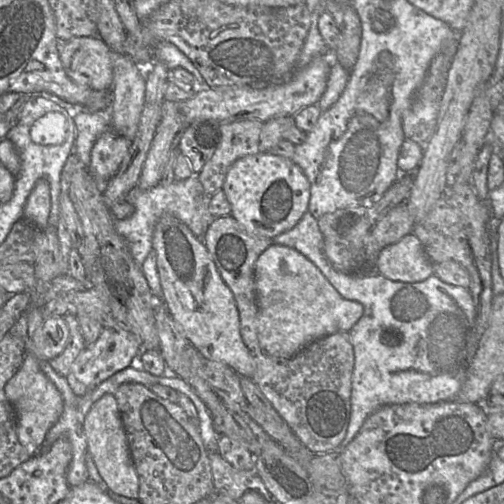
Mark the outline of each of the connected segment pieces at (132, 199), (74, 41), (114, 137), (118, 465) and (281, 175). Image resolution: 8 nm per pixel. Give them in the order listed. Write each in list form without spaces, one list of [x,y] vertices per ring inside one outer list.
[[[192,172],[187,179],[174,180],[169,185],[158,183],[149,189],[135,186],[125,196],[125,200],[133,205],[134,212],[128,218],[115,220],[115,231],[126,241],[132,258],[141,266],[146,256],[153,250],[154,230],[164,214],[173,215],[185,223],[196,237],[202,239],[209,225],[216,219],[209,211],[211,196],[205,192],[196,172]]]
[[[74,37],[60,42],[60,60],[67,76],[96,91],[110,90],[113,66],[110,49],[98,37]]]
[[[108,128],[95,141],[87,170],[97,183],[107,181],[117,173],[131,146],[131,140]]]
[[[104,394],[93,403],[83,421],[89,454],[103,481],[104,488],[116,495],[137,499],[139,478],[131,458],[127,435],[121,420],[117,401],[112,394]]]
[[[258,152],[235,161],[229,168],[222,190],[231,205],[231,216],[256,236],[274,239],[293,228],[308,210],[310,183],[290,158],[272,152]]]

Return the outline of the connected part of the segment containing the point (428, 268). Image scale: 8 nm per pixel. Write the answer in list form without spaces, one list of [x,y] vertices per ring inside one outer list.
[[[413,232],[384,247],[376,260],[375,271],[392,281],[414,283],[434,273],[434,264]]]

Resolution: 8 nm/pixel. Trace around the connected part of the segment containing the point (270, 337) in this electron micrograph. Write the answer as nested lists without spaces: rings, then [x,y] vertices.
[[[271,243],[258,257],[254,269],[258,305],[258,341],[267,354],[289,359],[311,342],[336,332],[349,332],[363,315],[363,305],[344,299],[321,271],[297,250]]]

